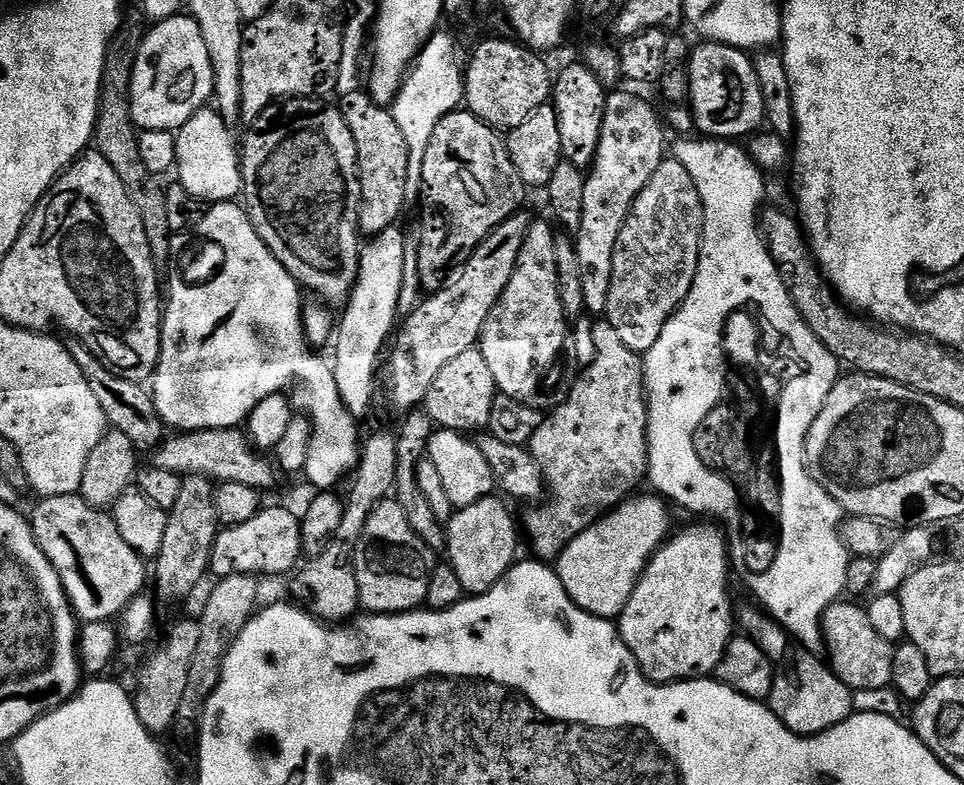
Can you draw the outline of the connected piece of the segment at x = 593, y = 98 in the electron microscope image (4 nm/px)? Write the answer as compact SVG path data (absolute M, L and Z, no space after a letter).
M577 62L555 73L550 103L556 109L558 118L558 134L562 137L560 155L563 163L585 170L591 168L598 150L598 138L602 138L605 99L604 84L598 82L587 64Z

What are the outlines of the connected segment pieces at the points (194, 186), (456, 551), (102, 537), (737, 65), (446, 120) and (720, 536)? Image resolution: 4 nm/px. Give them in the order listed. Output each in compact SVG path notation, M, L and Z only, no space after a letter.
M208 106L194 113L176 132L176 167L174 172L175 175L180 175L177 176L178 182L186 190L190 190L190 194L194 194L194 198L207 202L209 205L235 201L242 192L238 140L237 137L236 140L232 137L232 132L233 129L220 117L219 112Z
M495 495L488 496L484 500L474 502L474 506L453 511L452 519L446 525L447 531L447 551L446 559L452 563L452 572L456 575L456 580L460 583L460 588L469 597L480 596L488 592L498 583L517 563L516 556L516 532L518 536L518 520L512 517L512 512L503 504L503 499L496 500Z
M79 494L45 496L30 512L32 533L46 558L58 570L77 621L111 621L124 607L145 591L145 561L126 546L118 526L107 511L90 506Z
M700 42L697 48L695 45L691 49L687 103L697 133L708 138L736 142L741 139L739 136L751 137L759 129L756 127L764 124L762 86L758 86L758 74L754 74L752 62L753 57L747 51L731 48L728 44Z
M467 110L447 112L434 126L426 158L422 158L422 186L420 187L420 241L414 244L418 254L420 286L431 294L444 287L450 277L471 256L472 251L506 218L515 216L525 207L526 185L518 174L508 153L505 137L497 129L478 119Z
M696 523L700 524L692 524L689 528L682 529L677 536L676 533L669 535L668 539L660 545L660 549L652 555L652 561L644 567L644 573L641 574L639 582L636 583L634 594L630 594L630 602L626 602L626 606L618 618L620 637L624 639L625 646L627 646L630 654L636 659L636 664L642 669L645 677L657 684L670 684L681 680L711 677L716 671L718 662L722 662L722 654L726 650L728 641L734 635L734 629L732 629L732 624L734 628L734 612L732 616L732 600L728 597L728 560L730 564L730 549L727 539L723 531L715 523Z

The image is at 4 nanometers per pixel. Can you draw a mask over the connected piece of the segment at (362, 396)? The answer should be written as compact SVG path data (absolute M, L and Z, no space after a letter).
M387 228L361 247L359 272L336 334L336 348L332 357L335 381L339 397L357 420L362 420L368 412L374 396L374 374L378 358L380 354L383 355L398 320L402 274L405 273L405 250L408 247L408 241L399 228Z

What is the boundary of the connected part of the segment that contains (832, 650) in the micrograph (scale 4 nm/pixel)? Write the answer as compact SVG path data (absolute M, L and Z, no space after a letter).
M837 602L824 612L822 631L826 645L827 659L836 677L853 693L876 692L888 688L892 683L893 645L885 642L870 626L870 618L863 607L856 604Z

